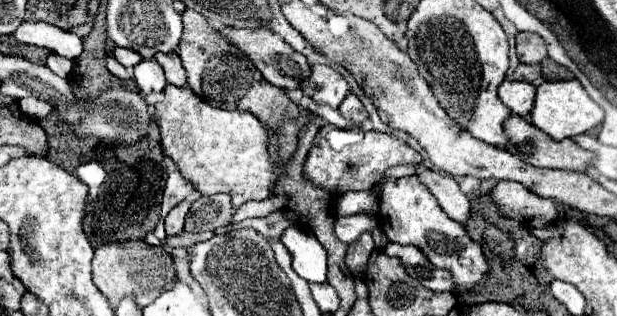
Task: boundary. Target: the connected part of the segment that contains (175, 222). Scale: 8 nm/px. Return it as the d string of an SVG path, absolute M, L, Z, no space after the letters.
M181 202L179 206L175 206L167 218L165 218L165 232L167 236L177 236L183 232L183 220L185 220L185 214L189 212L189 202Z

